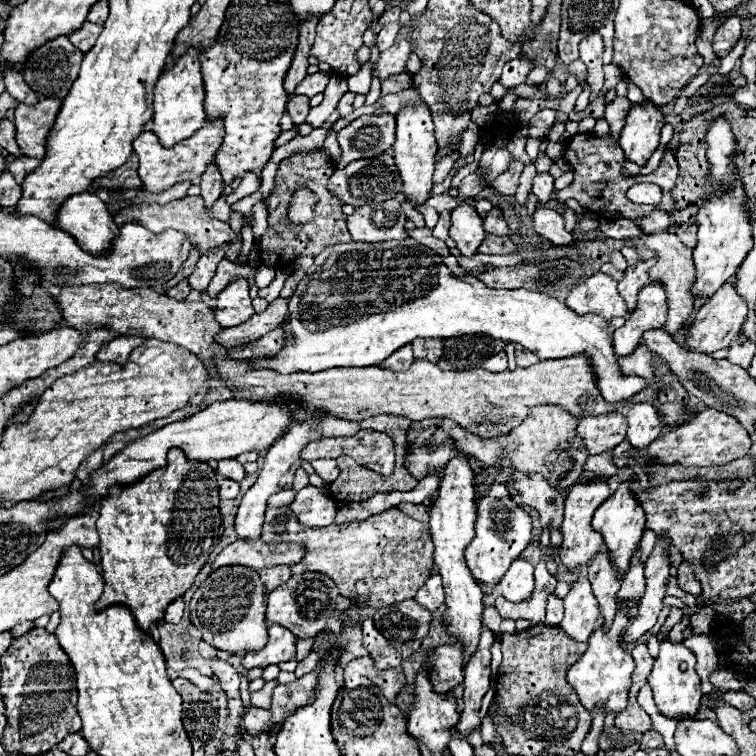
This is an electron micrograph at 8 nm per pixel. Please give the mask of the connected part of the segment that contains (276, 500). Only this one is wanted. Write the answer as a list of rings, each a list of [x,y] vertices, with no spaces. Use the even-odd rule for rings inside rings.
[[[286,490],[282,494],[274,494],[270,500],[268,500],[268,506],[290,506],[292,500],[294,500],[294,490]]]

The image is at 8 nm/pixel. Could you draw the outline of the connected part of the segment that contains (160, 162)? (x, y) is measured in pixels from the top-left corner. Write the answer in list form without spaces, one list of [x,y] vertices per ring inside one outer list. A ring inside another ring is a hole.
[[[214,120],[214,122],[206,122],[204,128],[200,128],[194,136],[186,138],[184,142],[176,144],[174,148],[164,148],[154,132],[142,132],[136,140],[134,140],[134,152],[140,158],[140,166],[138,166],[138,176],[142,180],[142,188],[146,192],[158,194],[164,192],[168,188],[172,188],[178,182],[184,180],[192,180],[204,174],[206,166],[210,162],[214,162],[216,150],[222,144],[222,120]]]

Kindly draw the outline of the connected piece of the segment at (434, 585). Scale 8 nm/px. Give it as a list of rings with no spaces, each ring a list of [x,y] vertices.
[[[432,574],[430,580],[418,590],[418,594],[414,596],[414,600],[428,608],[430,612],[438,610],[442,604],[444,604],[444,588],[442,588],[442,580],[438,574]]]

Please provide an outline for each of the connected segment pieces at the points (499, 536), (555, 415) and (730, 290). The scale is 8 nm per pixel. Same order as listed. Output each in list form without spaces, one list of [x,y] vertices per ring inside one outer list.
[[[492,484],[488,488],[488,496],[478,502],[478,520],[476,520],[476,536],[466,548],[466,562],[478,584],[496,586],[498,580],[506,574],[512,560],[516,560],[522,550],[530,542],[532,518],[518,504],[514,504],[504,484]]]
[[[558,406],[532,408],[526,420],[506,436],[506,452],[512,466],[526,474],[542,474],[550,484],[570,488],[572,484],[578,482],[578,476],[582,474],[584,470],[582,466],[588,456],[582,438],[576,434],[578,424],[580,418],[566,412],[566,408]]]
[[[728,282],[724,284],[712,298],[706,300],[706,304],[696,312],[694,320],[690,322],[690,326],[686,328],[686,348],[692,352],[704,352],[704,354],[712,354],[716,350],[728,348],[732,338],[736,338],[740,334],[742,322],[746,320],[746,302],[738,296],[738,292],[734,290],[734,284]]]

